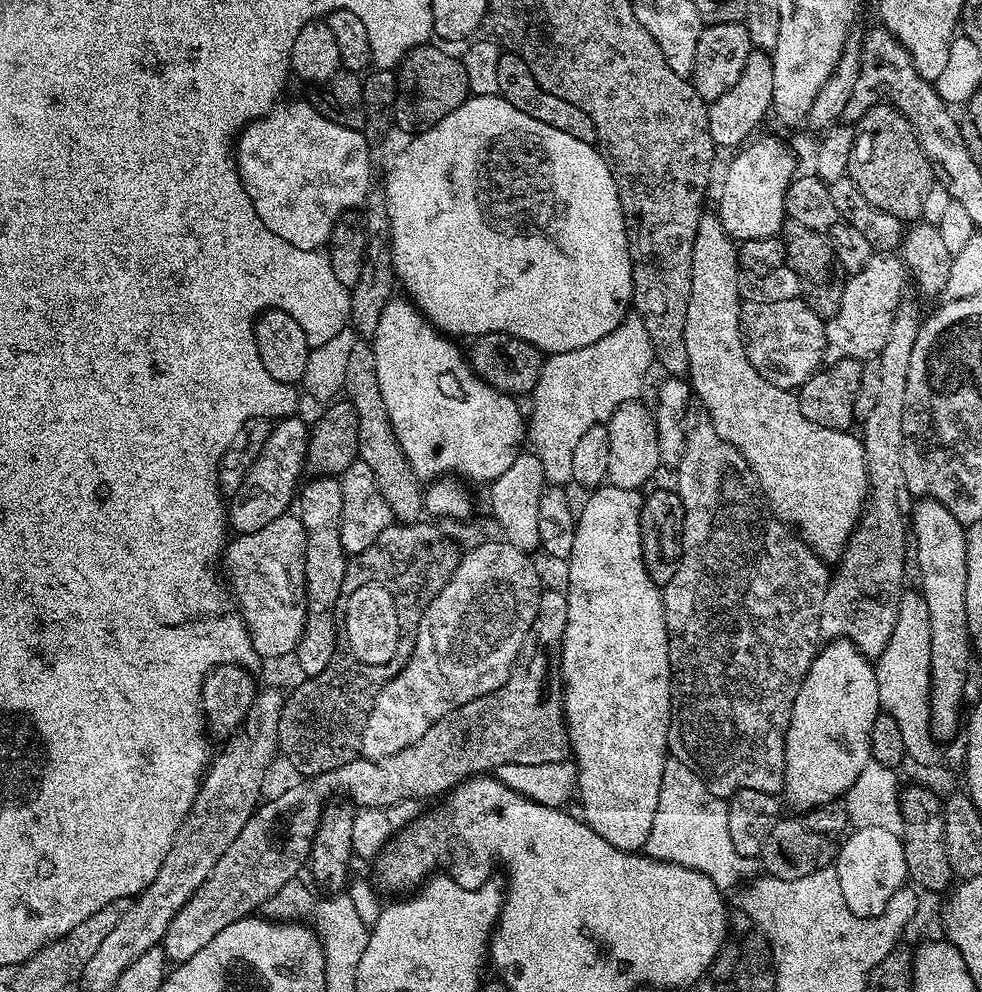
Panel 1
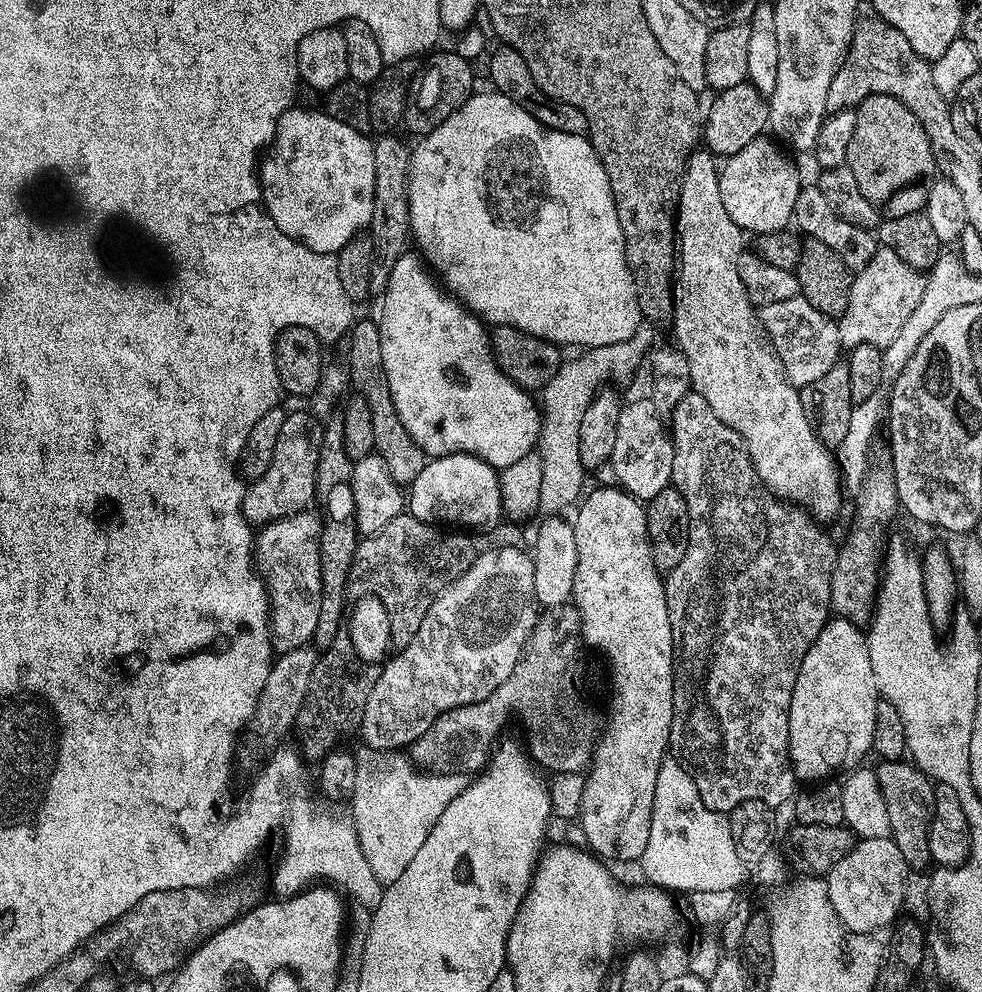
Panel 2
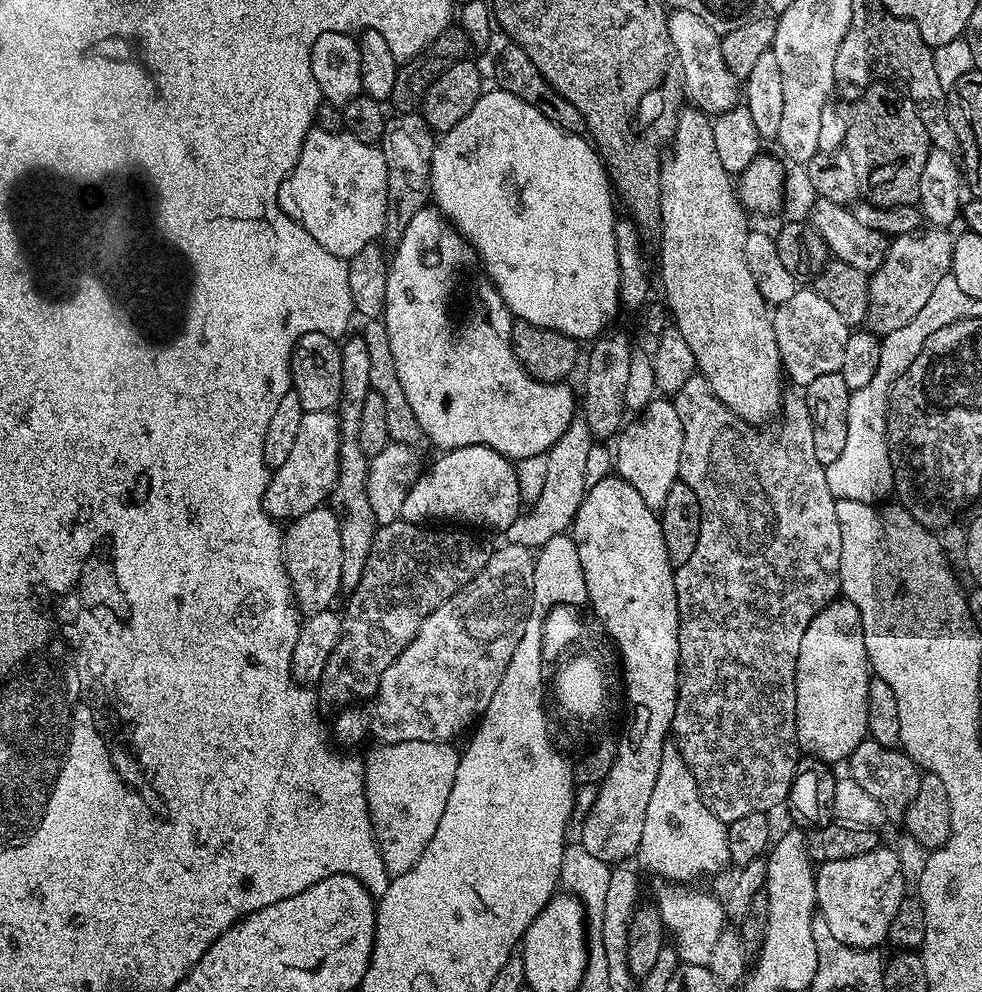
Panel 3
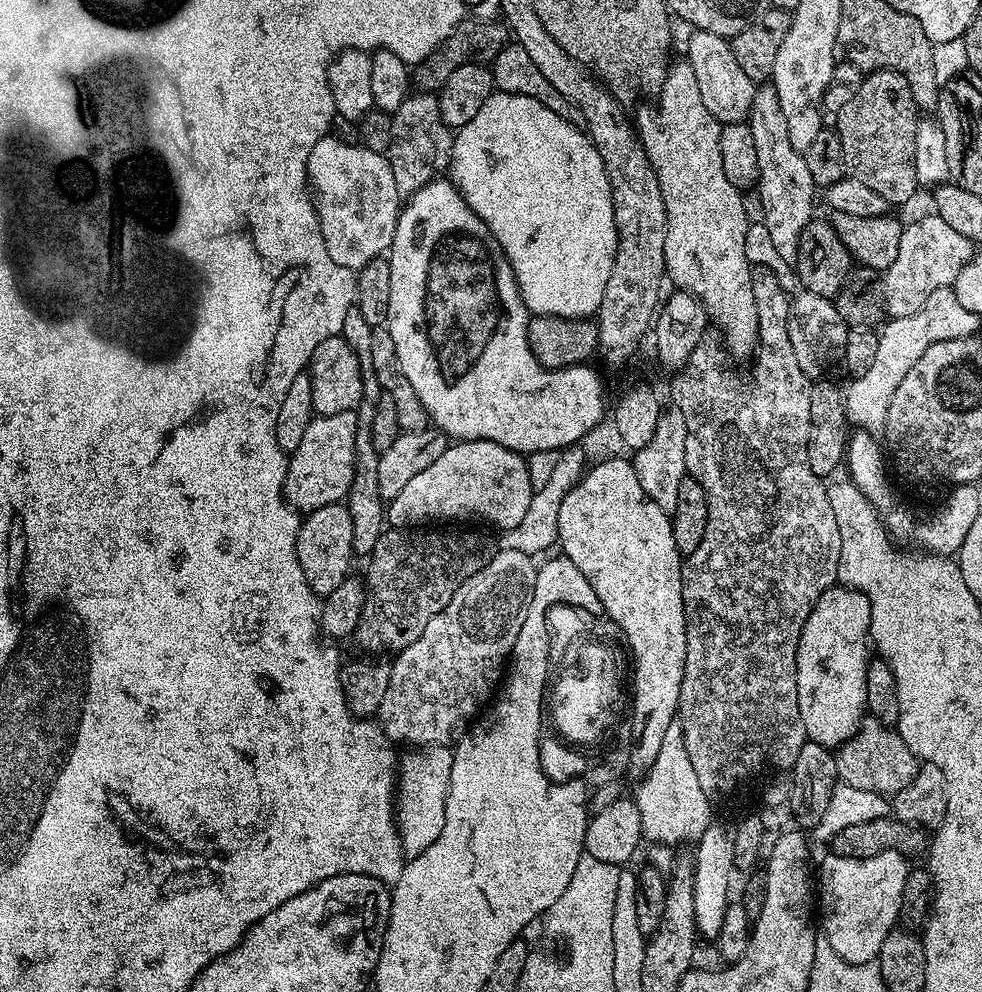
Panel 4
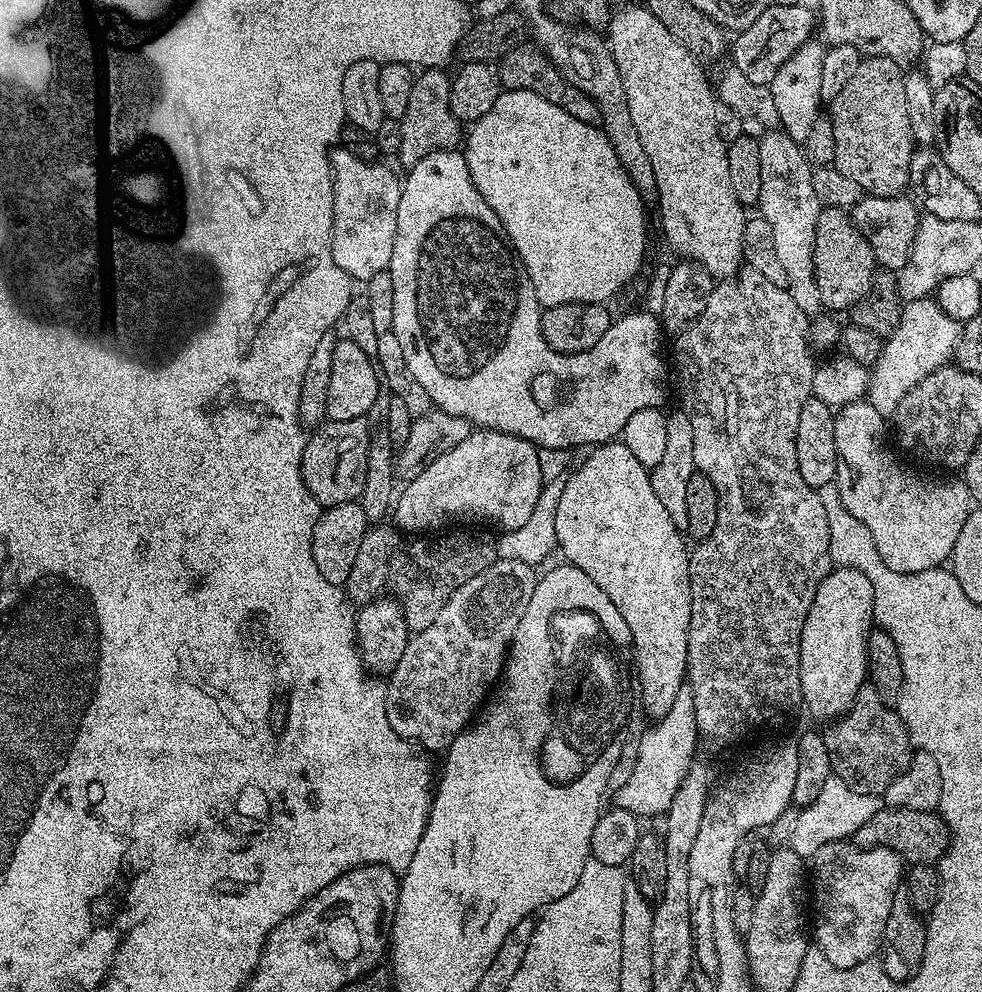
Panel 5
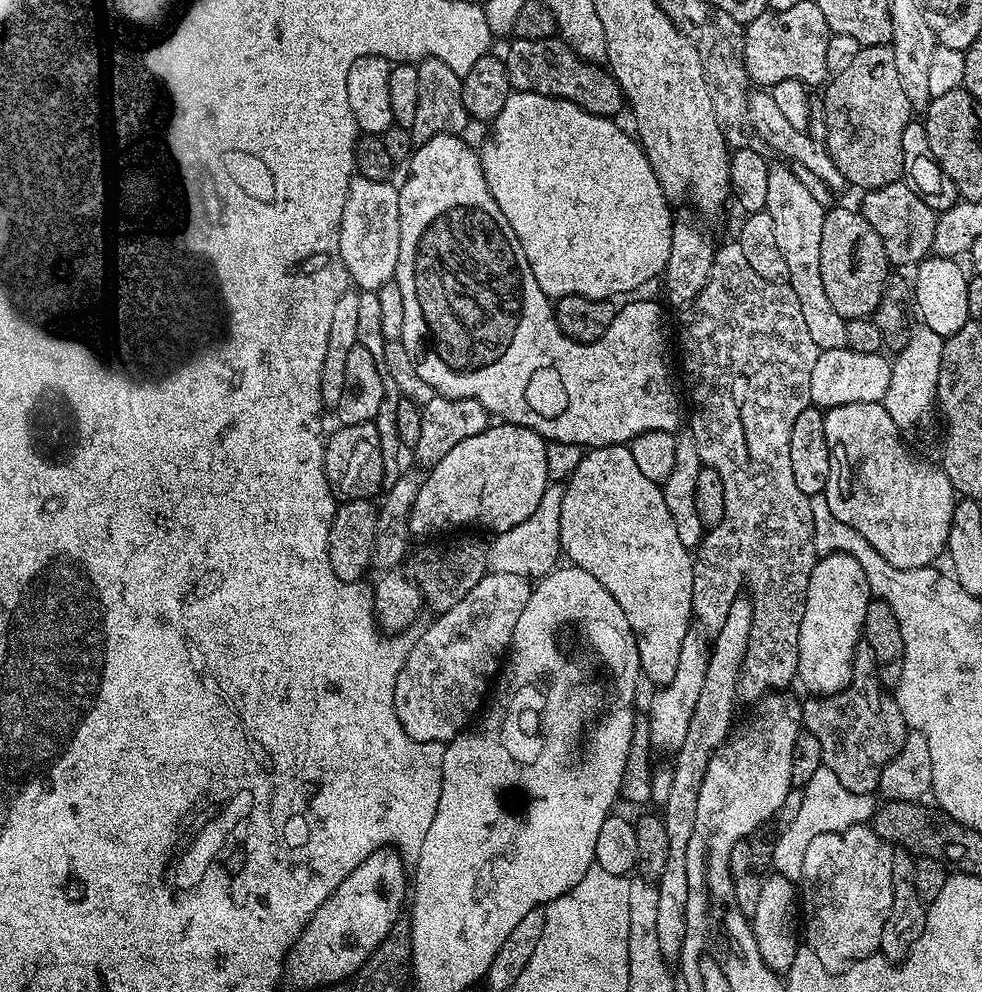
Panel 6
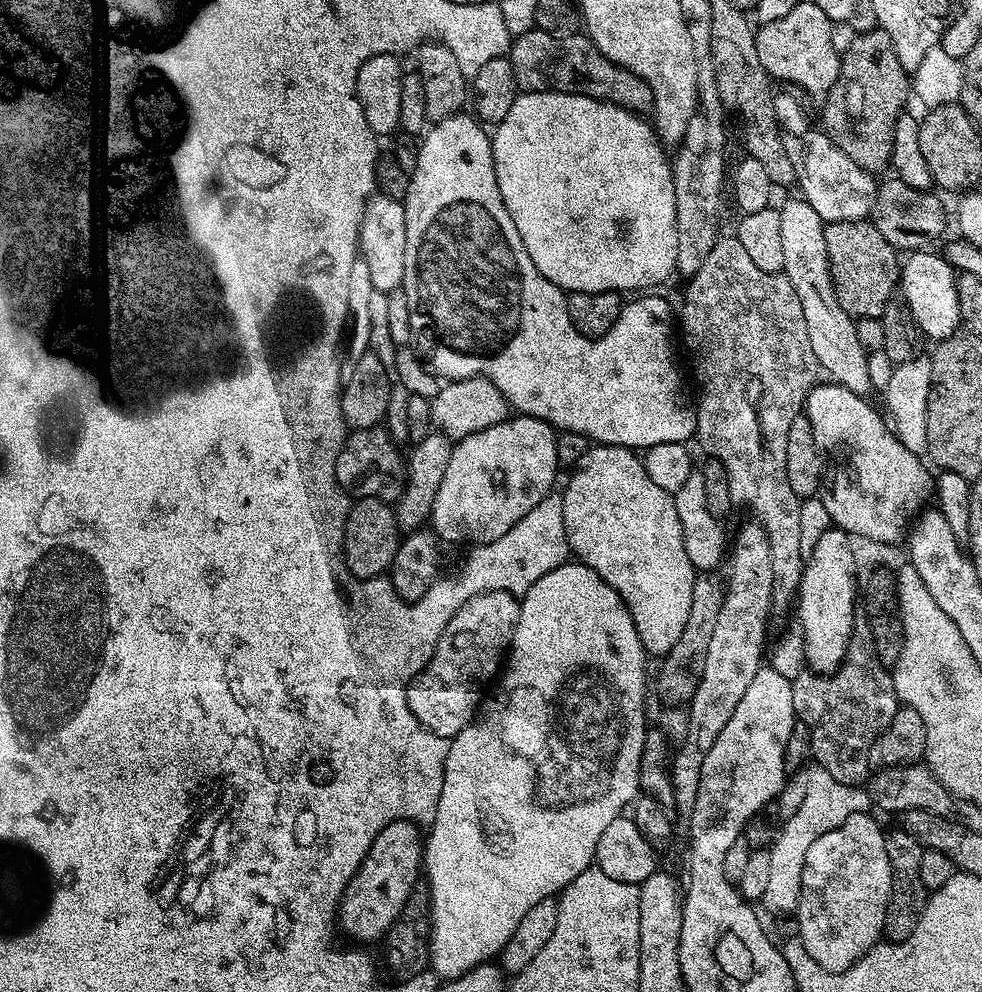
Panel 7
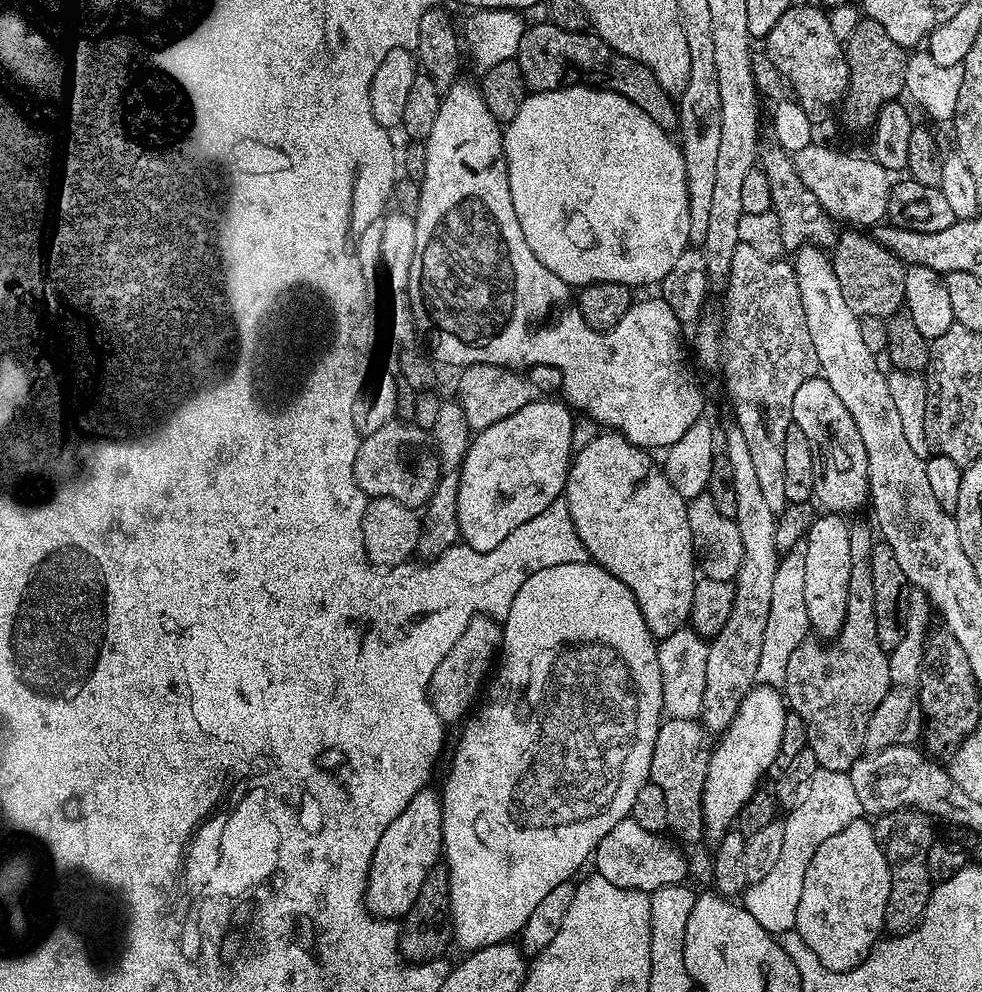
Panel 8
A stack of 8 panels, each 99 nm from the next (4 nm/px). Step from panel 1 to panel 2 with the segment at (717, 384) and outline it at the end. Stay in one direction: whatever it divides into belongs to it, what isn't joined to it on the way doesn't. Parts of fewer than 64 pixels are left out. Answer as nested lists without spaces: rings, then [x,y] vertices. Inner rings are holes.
[[[697,150],[688,158],[688,164],[684,168],[684,177],[680,183],[680,201],[676,204],[676,234],[678,237],[678,247],[676,249],[676,274],[674,277],[674,299],[672,301],[672,319],[670,327],[676,335],[674,340],[675,347],[682,350],[682,354],[686,354],[686,362],[690,362],[690,378],[692,379],[692,391],[702,394],[702,398],[706,398],[706,402],[710,405],[710,410],[714,410],[714,414],[718,414],[718,418],[722,418],[722,422],[726,422],[726,426],[730,426],[730,430],[734,430],[741,438],[746,446],[746,450],[752,459],[754,470],[758,474],[758,478],[762,478],[762,482],[776,496],[785,502],[793,502],[803,504],[817,520],[821,522],[829,522],[840,512],[840,507],[844,504],[845,489],[842,487],[840,479],[840,469],[836,462],[833,449],[829,445],[823,444],[818,438],[818,434],[813,430],[812,424],[808,420],[806,410],[802,406],[802,398],[800,397],[800,389],[795,388],[791,382],[784,377],[784,369],[780,367],[779,360],[776,359],[776,351],[772,348],[772,343],[768,341],[764,334],[764,329],[760,326],[760,318],[757,309],[754,307],[752,300],[746,294],[746,286],[742,286],[742,277],[738,274],[738,258],[746,250],[745,233],[741,231],[739,226],[734,224],[730,215],[726,214],[725,204],[722,203],[721,191],[719,190],[719,171],[717,157],[713,156],[707,150]]]

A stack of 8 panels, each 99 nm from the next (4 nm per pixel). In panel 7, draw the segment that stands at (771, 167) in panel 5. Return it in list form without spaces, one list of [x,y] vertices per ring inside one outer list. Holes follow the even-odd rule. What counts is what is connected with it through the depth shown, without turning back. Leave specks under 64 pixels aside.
[[[803,198],[788,200],[784,205],[779,205],[780,221],[782,222],[782,258],[784,259],[783,275],[788,277],[790,286],[794,286],[794,294],[798,294],[798,302],[802,302],[802,315],[806,318],[806,331],[810,337],[810,350],[814,350],[814,358],[821,369],[829,372],[831,379],[840,384],[846,390],[854,394],[867,397],[873,391],[868,369],[868,355],[862,342],[858,342],[858,330],[856,320],[842,305],[834,294],[834,282],[830,274],[830,262],[826,254],[826,234],[824,233],[825,222],[818,218],[814,206],[810,206]]]

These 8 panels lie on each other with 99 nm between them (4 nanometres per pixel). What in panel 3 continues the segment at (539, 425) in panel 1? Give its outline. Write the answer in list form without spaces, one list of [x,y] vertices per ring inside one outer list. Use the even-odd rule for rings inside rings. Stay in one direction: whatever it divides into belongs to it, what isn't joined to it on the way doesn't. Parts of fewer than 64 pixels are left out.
[[[583,418],[573,420],[566,434],[562,434],[562,438],[558,438],[558,442],[554,442],[552,449],[546,453],[548,461],[542,495],[538,502],[521,511],[516,520],[510,522],[506,530],[507,543],[538,550],[546,542],[550,542],[550,538],[563,536],[571,529],[572,520],[578,514],[578,506],[590,487],[588,459],[592,456],[592,444],[594,445],[592,431]]]

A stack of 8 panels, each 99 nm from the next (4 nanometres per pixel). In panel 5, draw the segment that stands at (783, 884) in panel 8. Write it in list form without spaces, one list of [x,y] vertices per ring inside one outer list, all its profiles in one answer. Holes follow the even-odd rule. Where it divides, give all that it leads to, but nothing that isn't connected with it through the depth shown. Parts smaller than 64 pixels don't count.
[[[832,775],[826,778],[826,786],[822,786],[818,798],[814,798],[814,802],[805,804],[799,809],[798,823],[787,847],[799,856],[814,857],[818,854],[818,850],[822,850],[822,846],[839,840],[847,841],[865,822],[870,822],[874,814],[878,814],[881,806],[881,797],[874,794],[857,794],[854,790],[850,790],[846,782],[842,782],[842,778]]]

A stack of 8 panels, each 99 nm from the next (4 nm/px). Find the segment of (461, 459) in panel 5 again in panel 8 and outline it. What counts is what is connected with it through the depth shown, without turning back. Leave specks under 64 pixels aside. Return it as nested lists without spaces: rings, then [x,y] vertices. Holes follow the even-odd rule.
[[[541,398],[522,406],[510,418],[494,422],[494,426],[479,429],[471,437],[468,453],[460,466],[460,485],[458,486],[457,520],[460,527],[459,539],[474,552],[494,550],[522,522],[538,518],[538,514],[548,511],[550,502],[561,499],[564,487],[568,484],[568,465],[572,463],[572,421],[574,412],[567,403],[559,399]]]

